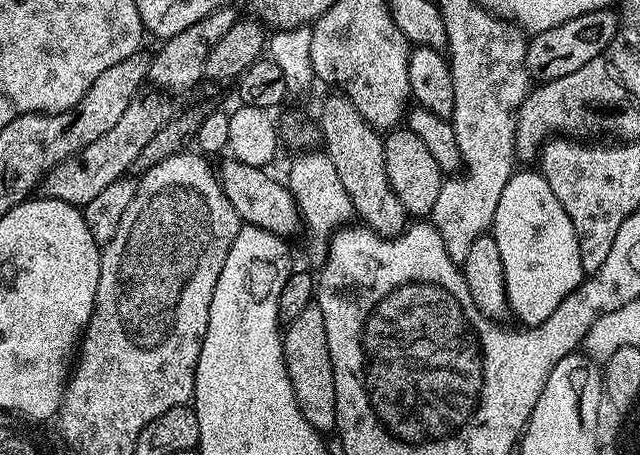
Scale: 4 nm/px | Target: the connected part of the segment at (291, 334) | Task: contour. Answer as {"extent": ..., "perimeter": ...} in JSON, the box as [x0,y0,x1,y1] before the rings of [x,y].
{"extent":[282,304,336,432],"perimeter":[[[316,304],[304,308],[296,320],[285,323],[282,355],[298,406],[312,428],[320,432],[333,431],[336,427],[336,376],[332,368],[332,356],[328,352],[328,328],[324,328],[324,312],[320,312]]]}

